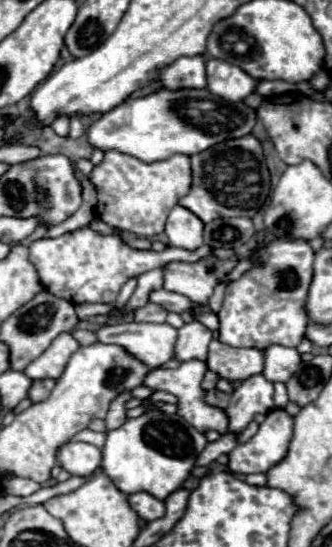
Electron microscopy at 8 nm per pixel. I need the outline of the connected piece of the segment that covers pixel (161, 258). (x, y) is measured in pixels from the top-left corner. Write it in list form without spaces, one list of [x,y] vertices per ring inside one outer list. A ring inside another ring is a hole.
[[[81,227],[65,233],[57,239],[39,239],[29,247],[29,261],[39,273],[41,285],[71,303],[111,303],[117,299],[123,283],[129,277],[137,277],[157,267],[165,267],[171,261],[201,261],[211,255],[211,247],[201,245],[199,249],[185,251],[177,247],[167,247],[161,253],[137,251],[123,243],[119,235],[97,235],[91,227]]]

